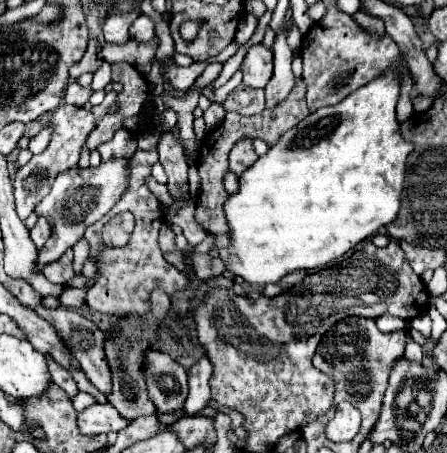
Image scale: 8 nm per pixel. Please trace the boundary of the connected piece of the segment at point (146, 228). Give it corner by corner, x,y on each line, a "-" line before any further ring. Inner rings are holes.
136,151
132,155
132,161
128,161
128,189
122,193
120,201
94,225
88,229
102,229
104,223
108,223
108,215
116,215
122,211
130,211
136,217
136,227
130,237
130,243
124,249
106,249
98,261
100,277
96,281
96,287
90,287
86,293
86,303
92,311
110,313
116,317
124,315
146,315
150,309
150,293
158,287
162,287
170,297
174,297
178,291
186,291
190,281
184,273
180,273
174,265
170,265
158,247
158,231
164,221
162,209
158,199
146,189
144,179
150,175
152,165
158,161
156,151

